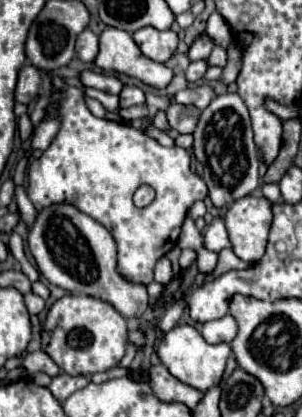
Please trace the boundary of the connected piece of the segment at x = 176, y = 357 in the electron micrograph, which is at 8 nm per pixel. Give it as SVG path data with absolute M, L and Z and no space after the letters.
M177 325L173 327L159 343L157 355L161 359L161 363L169 369L169 373L173 377L177 377L181 383L195 387L201 393L207 393L211 387L219 385L223 381L223 373L225 373L225 365L227 365L227 357L231 353L231 347L227 343L219 343L219 345L209 345L203 335L191 327L191 325Z

